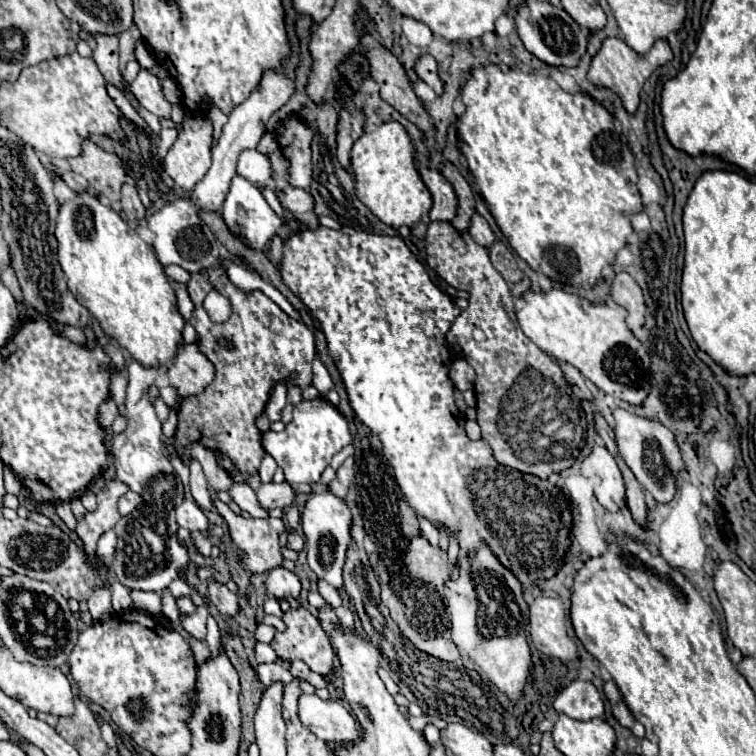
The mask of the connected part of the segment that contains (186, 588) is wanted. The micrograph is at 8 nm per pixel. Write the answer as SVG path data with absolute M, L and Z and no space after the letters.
M177 579L177 581L173 581L173 583L169 585L169 591L171 591L175 597L181 597L181 595L193 595L193 593L195 593L195 587L189 585L189 583L185 583L185 581L181 581L181 579Z

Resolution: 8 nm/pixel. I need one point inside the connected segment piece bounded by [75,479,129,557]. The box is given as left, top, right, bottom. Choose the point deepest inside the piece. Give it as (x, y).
(89, 528)

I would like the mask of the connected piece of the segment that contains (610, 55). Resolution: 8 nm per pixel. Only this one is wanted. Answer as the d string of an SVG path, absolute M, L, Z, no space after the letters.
M611 37L611 39L607 39L607 41L603 43L601 51L593 57L591 69L589 69L589 73L587 73L587 79L589 79L595 87L607 87L607 89L611 89L613 93L617 93L617 95L621 97L621 101L623 101L625 111L627 111L629 115L633 115L633 113L637 111L637 107L639 107L639 93L641 93L641 89L643 89L643 83L651 77L651 73L653 73L657 67L669 63L671 59L673 59L671 47L669 47L669 43L663 41L663 39L655 41L655 45L651 47L649 53L639 55L639 53L635 53L629 45L625 45L625 41L621 41L621 39L617 39L617 37Z

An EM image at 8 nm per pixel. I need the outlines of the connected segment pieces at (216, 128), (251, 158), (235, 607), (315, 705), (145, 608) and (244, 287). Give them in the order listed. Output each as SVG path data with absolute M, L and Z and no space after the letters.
M213 107L213 109L209 109L209 119L211 119L211 123L213 123L213 147L215 147L215 145L217 145L217 139L221 137L221 129L223 129L223 125L227 123L227 115Z
M255 149L243 151L239 155L237 175L247 179L249 183L253 183L255 187L263 189L263 187L271 185L271 181L273 181L273 177L271 177L271 161L265 155L261 155L259 151L255 151Z
M217 581L209 583L209 599L221 613L229 617L235 617L239 613L239 597L233 595L225 585Z
M317 695L299 697L299 719L303 727L315 733L323 741L351 743L359 739L357 721L337 701L323 701Z
M131 591L131 599L133 599L137 611L147 613L147 615L151 615L151 617L163 617L163 615L161 615L161 595L159 595L159 593Z
M225 259L223 261L223 265L225 265L225 269L227 269L227 277L229 277L229 281L237 287L237 289L241 289L241 291L245 291L245 293L251 293L251 291L263 291L267 297L271 297L287 315L291 315L293 319L297 319L297 321L301 321L301 317L299 317L299 313L291 307L291 303L271 285L271 283L267 283L267 281L263 281L257 273L253 273L253 271L249 271L245 265L237 265L235 261L231 261L231 259Z

